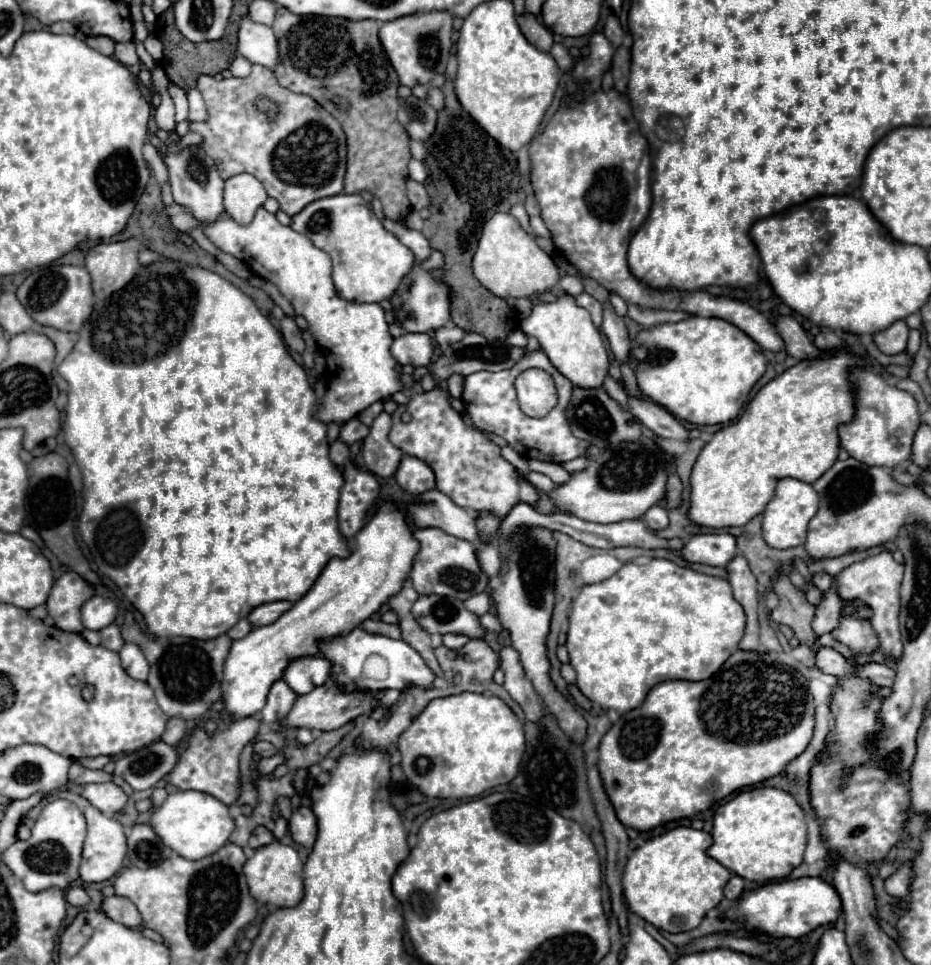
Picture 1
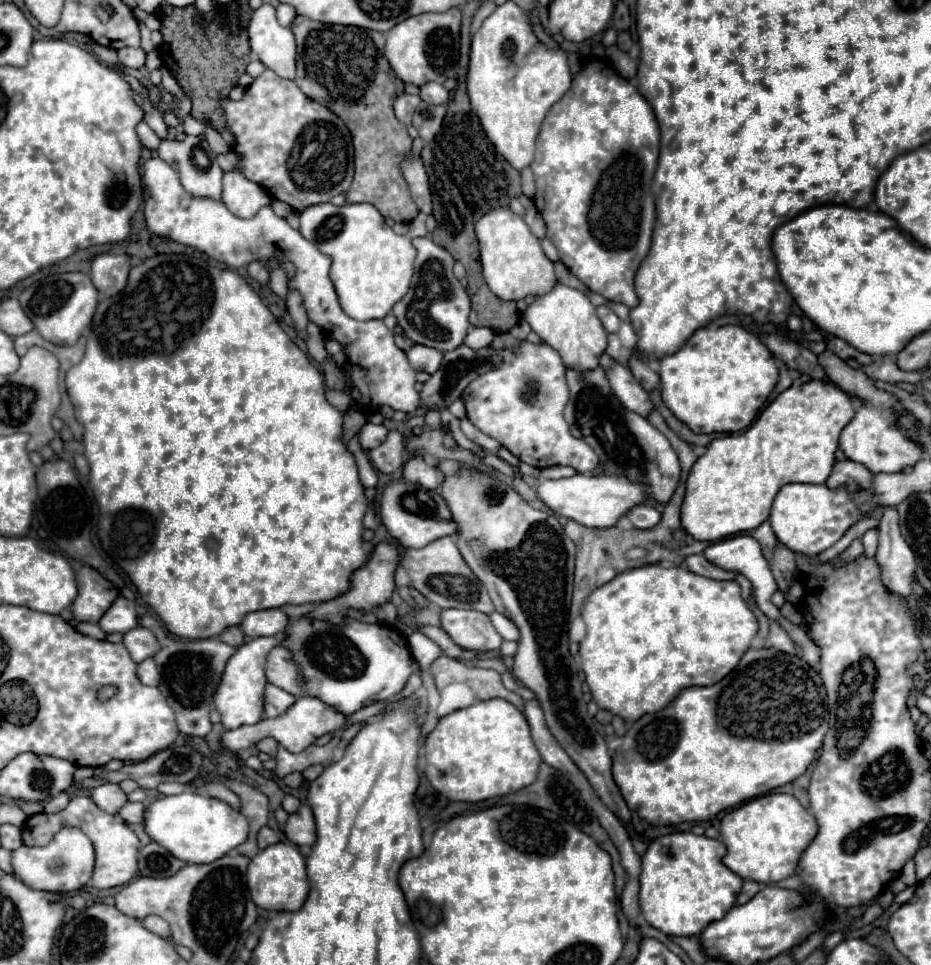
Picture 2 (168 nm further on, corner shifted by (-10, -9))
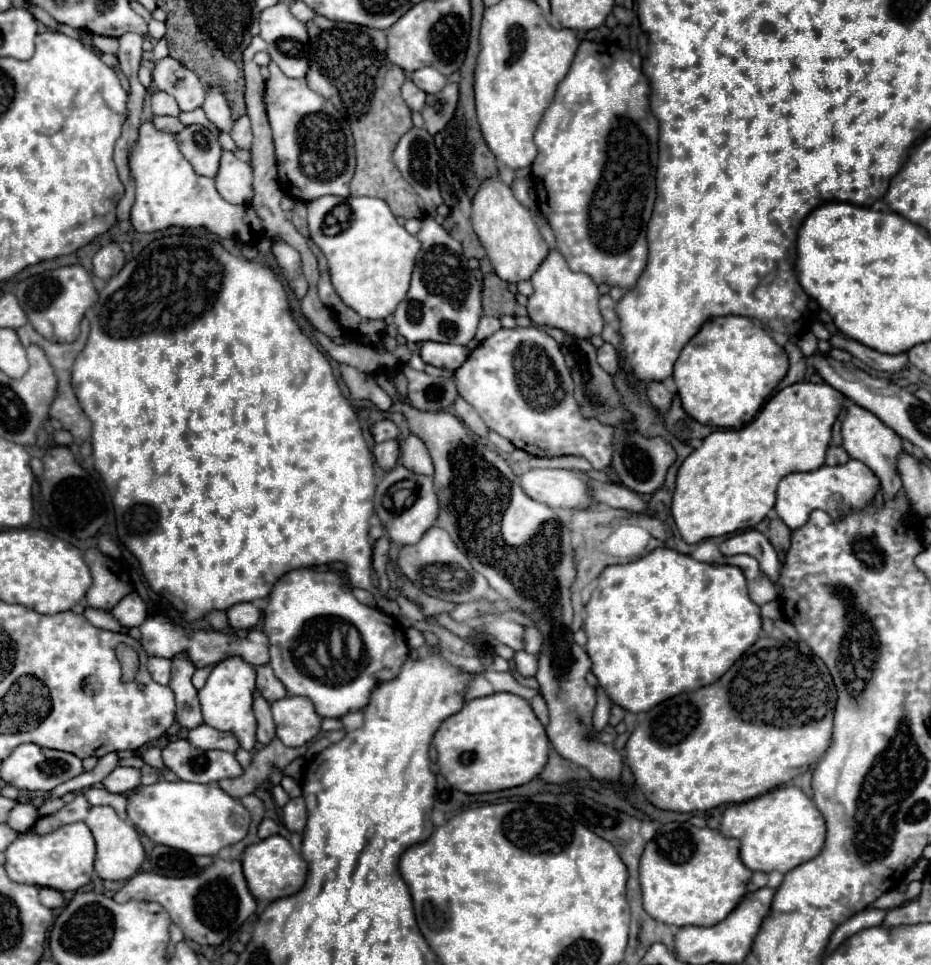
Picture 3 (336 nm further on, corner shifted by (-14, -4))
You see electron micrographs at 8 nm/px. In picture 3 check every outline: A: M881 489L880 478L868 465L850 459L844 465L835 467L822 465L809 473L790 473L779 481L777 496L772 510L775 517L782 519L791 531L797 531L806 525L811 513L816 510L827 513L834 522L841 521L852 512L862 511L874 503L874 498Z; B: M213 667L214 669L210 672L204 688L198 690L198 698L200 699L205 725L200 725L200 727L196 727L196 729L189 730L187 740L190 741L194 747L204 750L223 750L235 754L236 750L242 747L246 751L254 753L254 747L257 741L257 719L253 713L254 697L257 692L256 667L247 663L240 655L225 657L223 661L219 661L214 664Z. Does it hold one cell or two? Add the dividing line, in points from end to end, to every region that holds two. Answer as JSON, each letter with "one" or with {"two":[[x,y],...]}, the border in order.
{"A":"one","B":{"two":[[205,724],[209,724],[219,730],[231,732],[237,739],[239,746]]}}

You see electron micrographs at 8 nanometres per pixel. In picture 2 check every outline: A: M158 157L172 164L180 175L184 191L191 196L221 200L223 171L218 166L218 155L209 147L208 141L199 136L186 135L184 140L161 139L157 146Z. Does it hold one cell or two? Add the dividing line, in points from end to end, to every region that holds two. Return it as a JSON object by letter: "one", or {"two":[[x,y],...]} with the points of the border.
{"A":"one"}

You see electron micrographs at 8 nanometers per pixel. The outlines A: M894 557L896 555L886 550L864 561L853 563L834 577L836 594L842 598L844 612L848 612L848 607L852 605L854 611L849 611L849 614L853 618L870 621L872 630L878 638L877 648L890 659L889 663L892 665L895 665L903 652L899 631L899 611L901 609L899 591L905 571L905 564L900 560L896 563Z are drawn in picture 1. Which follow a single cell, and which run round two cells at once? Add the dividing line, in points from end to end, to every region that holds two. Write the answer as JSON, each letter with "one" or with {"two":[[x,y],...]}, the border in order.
{"A":{"two":[[842,600],[860,598],[870,607],[872,615],[869,620]]}}

